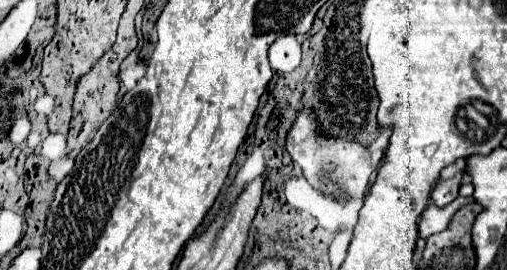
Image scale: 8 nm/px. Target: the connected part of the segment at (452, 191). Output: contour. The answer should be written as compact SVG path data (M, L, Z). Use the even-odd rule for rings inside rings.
M455 174L451 180L441 182L441 184L433 190L431 198L435 200L437 206L447 206L451 200L455 200L455 198L459 196L457 190L459 190L459 184L461 184L461 176L463 176L463 174Z

